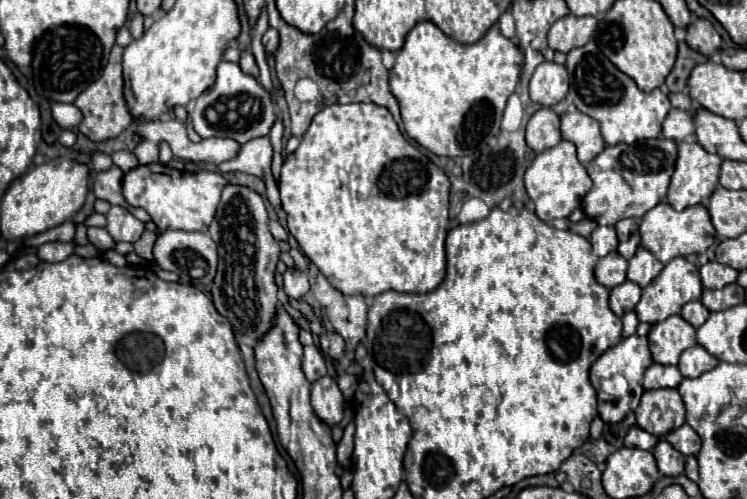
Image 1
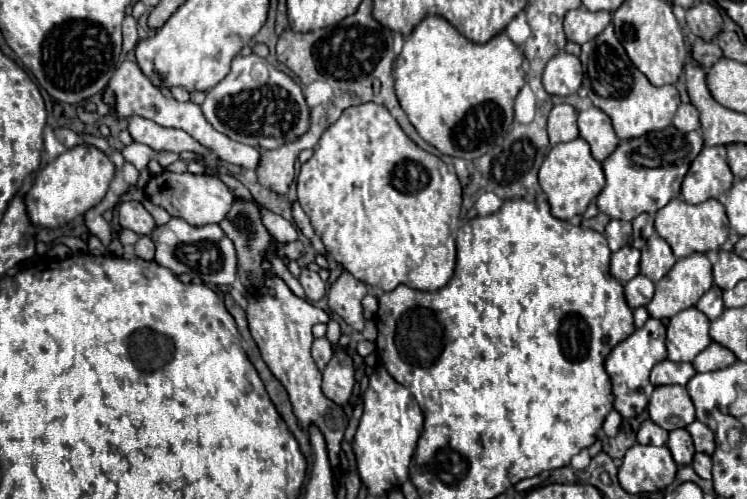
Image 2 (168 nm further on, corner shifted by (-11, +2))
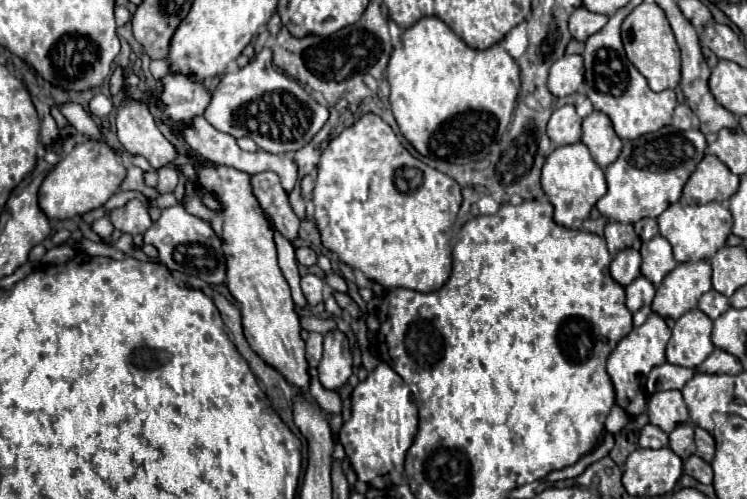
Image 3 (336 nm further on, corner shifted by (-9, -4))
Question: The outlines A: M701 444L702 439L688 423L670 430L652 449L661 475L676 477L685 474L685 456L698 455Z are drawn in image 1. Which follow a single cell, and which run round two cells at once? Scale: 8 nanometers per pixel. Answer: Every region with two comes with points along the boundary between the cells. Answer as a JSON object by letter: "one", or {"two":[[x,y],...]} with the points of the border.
{"A":{"two":[[663,436],[673,445],[684,456]]}}

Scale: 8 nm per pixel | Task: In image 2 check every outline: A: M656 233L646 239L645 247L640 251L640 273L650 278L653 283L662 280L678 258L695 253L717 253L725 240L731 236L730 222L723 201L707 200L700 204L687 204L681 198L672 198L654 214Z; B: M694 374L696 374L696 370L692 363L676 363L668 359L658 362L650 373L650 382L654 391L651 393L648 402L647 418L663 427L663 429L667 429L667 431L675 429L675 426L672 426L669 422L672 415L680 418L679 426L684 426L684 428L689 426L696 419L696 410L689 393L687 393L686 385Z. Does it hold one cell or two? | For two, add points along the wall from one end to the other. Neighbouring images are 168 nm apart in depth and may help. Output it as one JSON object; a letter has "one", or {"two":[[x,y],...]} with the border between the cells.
{"A":{"two":[[655,233],[666,242],[677,259]]},"B":{"two":[[654,387],[663,384],[678,384],[685,387]]}}

